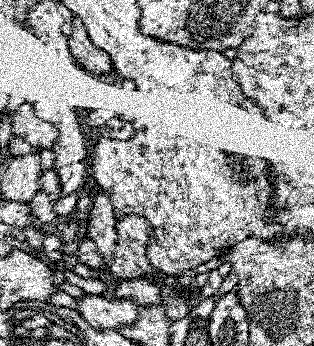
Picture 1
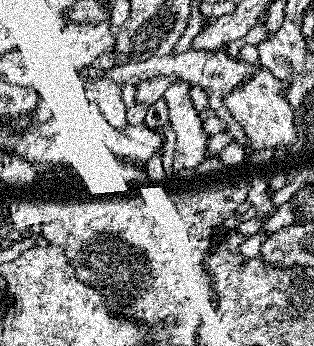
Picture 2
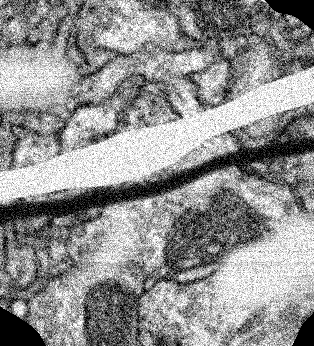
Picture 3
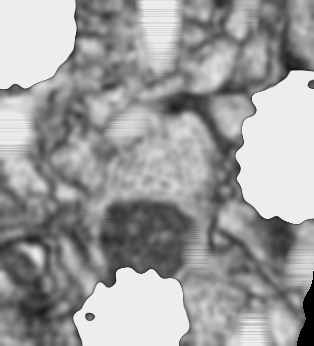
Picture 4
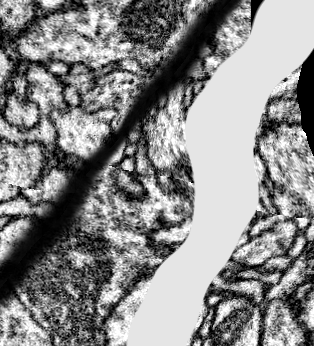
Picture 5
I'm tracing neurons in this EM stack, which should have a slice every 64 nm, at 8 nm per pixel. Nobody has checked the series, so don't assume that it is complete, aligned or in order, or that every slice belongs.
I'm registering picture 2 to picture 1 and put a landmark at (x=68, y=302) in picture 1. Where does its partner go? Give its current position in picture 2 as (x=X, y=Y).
(x=280, y=146)

